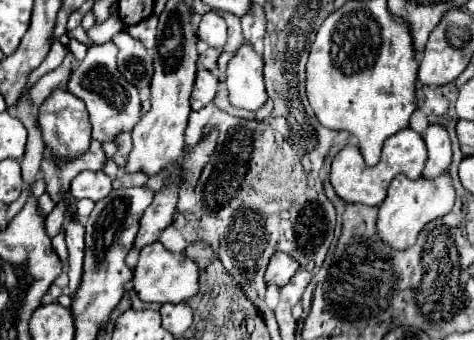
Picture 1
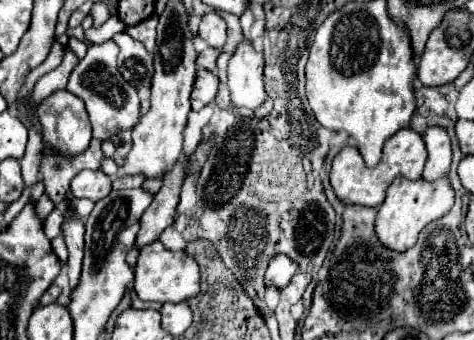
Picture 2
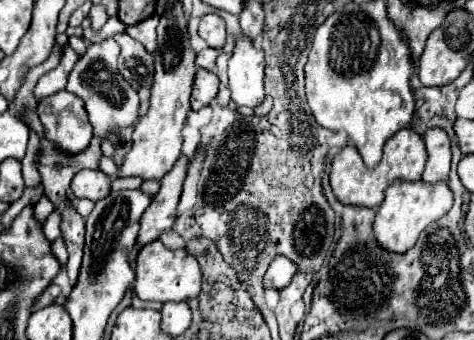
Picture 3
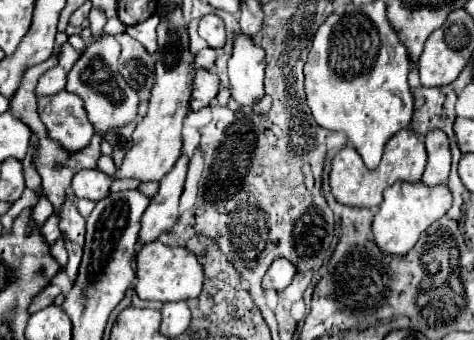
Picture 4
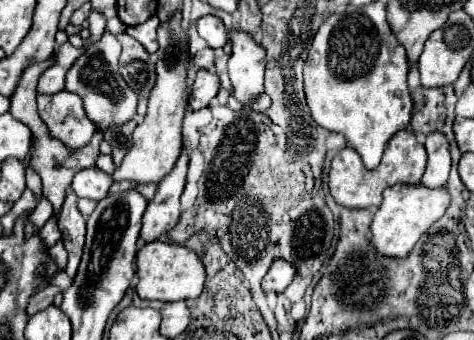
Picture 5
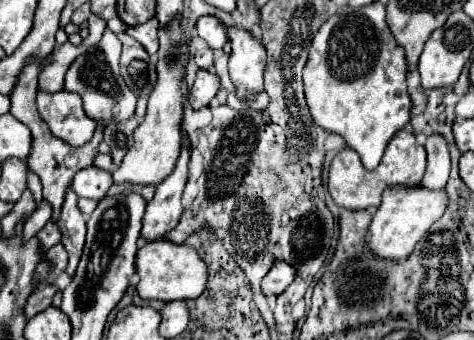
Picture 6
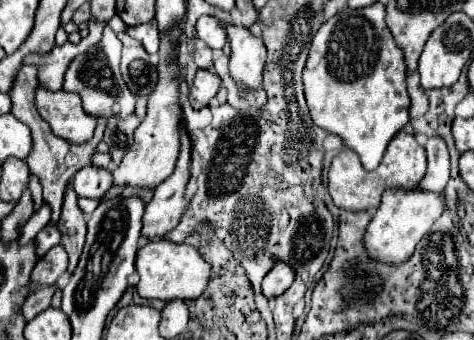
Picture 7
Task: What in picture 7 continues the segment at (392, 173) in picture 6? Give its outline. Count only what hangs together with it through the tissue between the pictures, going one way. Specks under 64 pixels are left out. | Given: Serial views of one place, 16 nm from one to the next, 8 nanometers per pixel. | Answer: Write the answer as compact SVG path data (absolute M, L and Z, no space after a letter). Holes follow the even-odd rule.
M398 132L392 142L388 144L384 158L380 166L372 172L364 170L356 152L352 150L342 150L330 164L328 170L328 192L338 208L344 210L374 210L380 204L380 196L388 188L402 188L402 190L412 190L420 184L420 180L426 174L426 152L424 148L416 142L412 134Z

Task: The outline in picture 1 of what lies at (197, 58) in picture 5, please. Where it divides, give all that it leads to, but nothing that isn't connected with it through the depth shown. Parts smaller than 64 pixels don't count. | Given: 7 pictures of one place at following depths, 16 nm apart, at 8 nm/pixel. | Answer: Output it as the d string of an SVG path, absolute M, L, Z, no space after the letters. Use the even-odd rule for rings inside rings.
M208 48L206 52L200 54L200 64L202 64L206 70L214 72L214 70L216 70L216 60L218 60L218 56L220 56L220 50Z

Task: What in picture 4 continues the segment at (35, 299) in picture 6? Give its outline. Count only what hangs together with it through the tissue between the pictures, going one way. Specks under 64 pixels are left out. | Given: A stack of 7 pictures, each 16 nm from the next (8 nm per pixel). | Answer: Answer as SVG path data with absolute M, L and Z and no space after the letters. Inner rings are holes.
M54 284L44 286L44 288L32 298L32 302L30 302L30 306L28 306L28 312L34 314L34 312L38 312L38 310L50 306L50 304L54 303L56 294L60 294L60 288L58 288L58 286L54 286Z

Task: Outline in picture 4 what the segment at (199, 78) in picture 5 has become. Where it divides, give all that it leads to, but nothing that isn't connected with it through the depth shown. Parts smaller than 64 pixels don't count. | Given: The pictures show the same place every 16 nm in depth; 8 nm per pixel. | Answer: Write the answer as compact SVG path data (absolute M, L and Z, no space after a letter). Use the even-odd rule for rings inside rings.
M198 70L194 84L192 84L192 96L190 96L190 108L200 110L210 104L210 100L218 94L220 80L214 72L208 70Z

